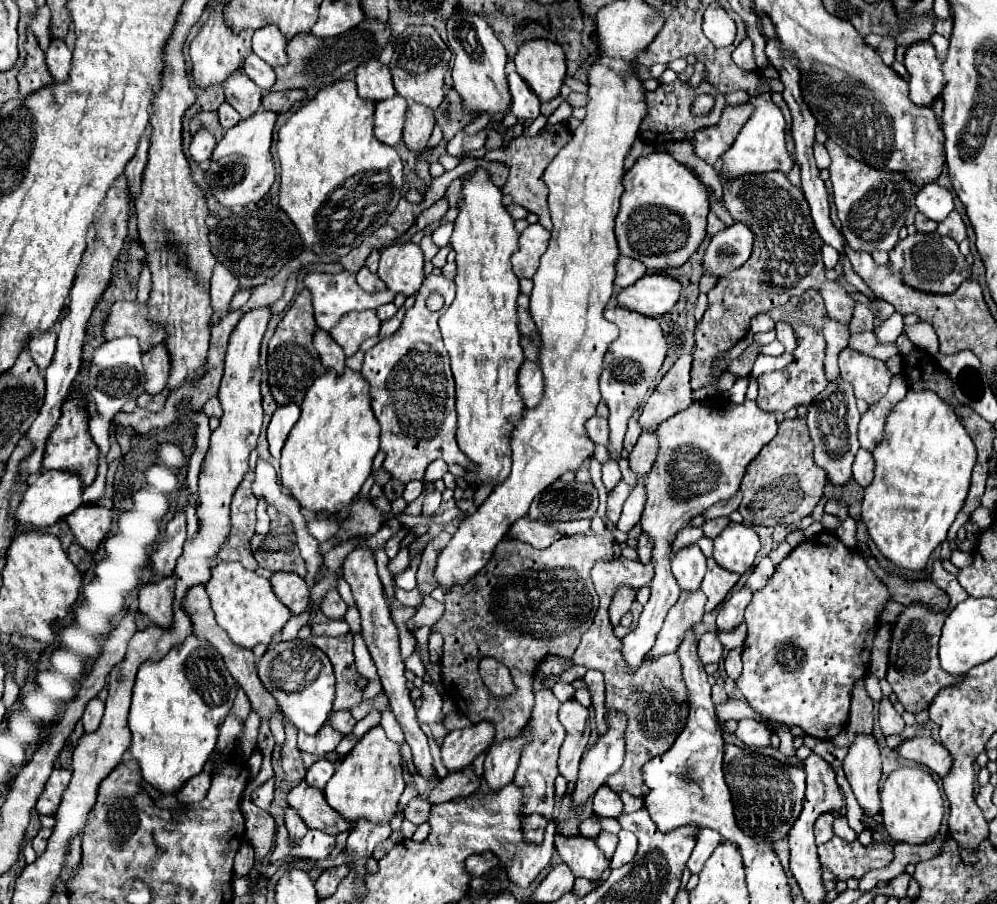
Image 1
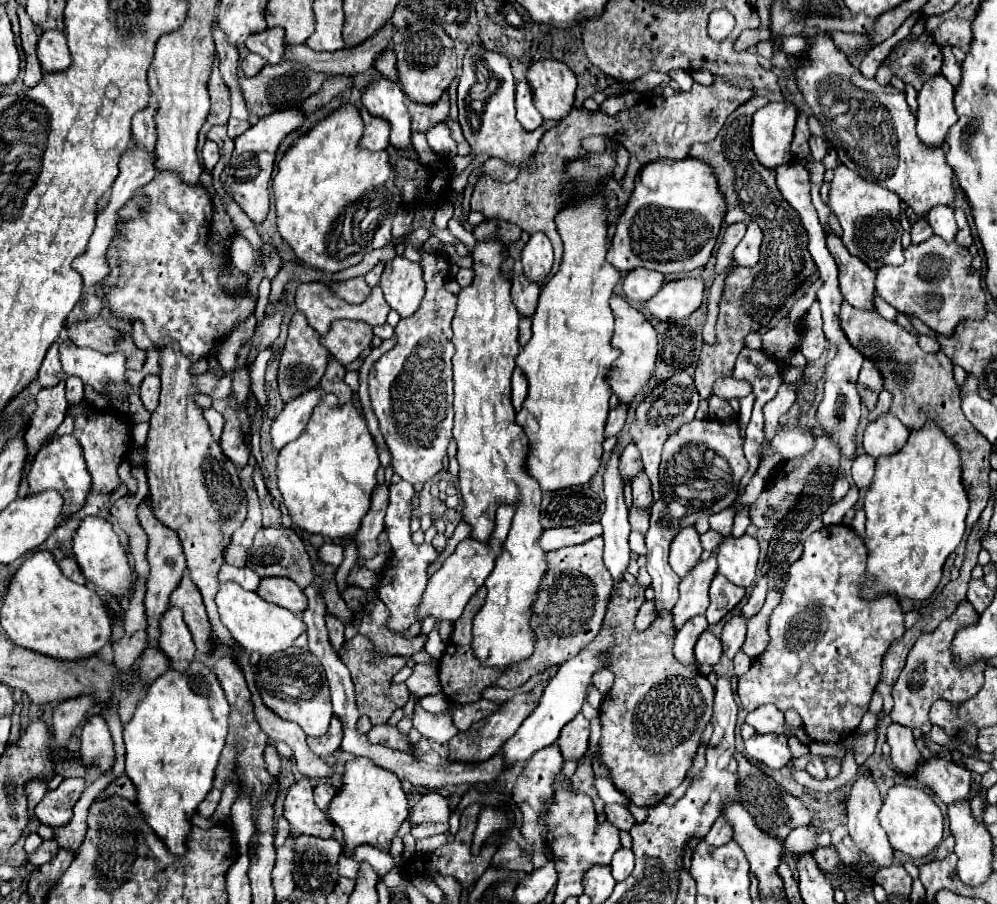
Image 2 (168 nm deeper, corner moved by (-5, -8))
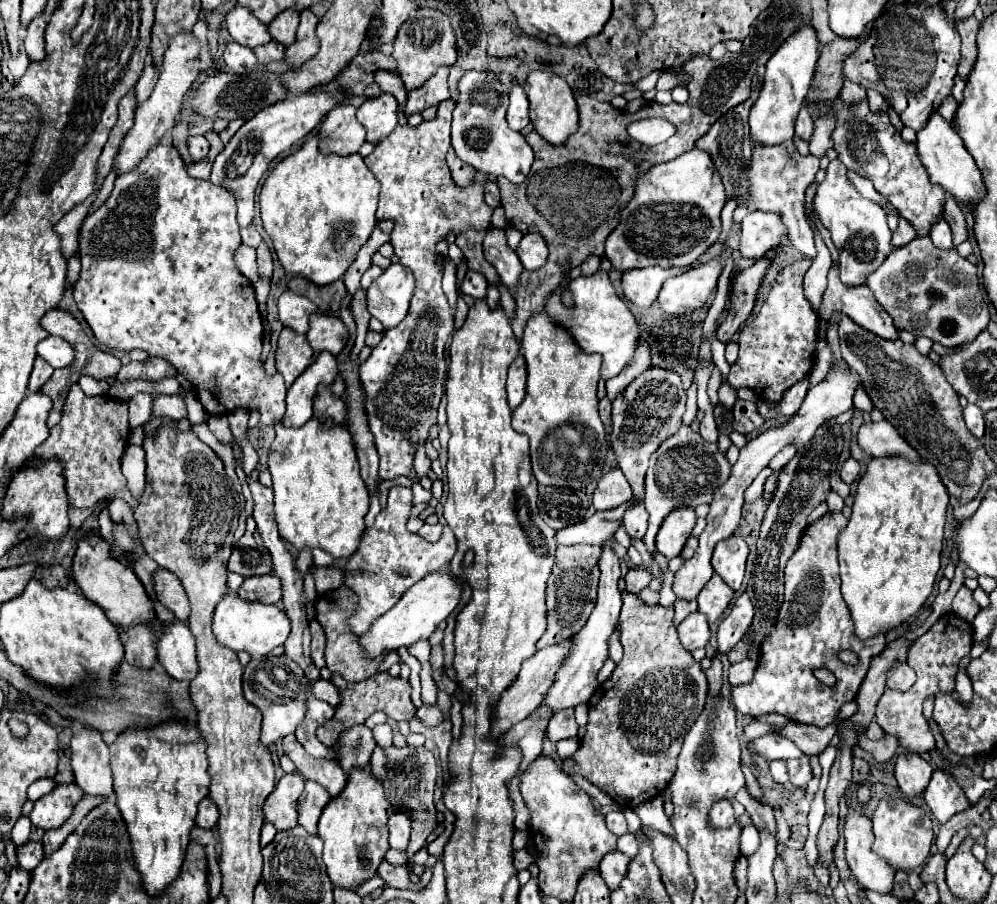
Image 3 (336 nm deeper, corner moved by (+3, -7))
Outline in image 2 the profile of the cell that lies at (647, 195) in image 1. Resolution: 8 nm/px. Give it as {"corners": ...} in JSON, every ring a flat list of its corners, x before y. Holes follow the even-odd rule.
{"corners":[[666,158,644,166,636,176,634,192,616,224,616,234,606,254,612,266,620,272,628,272,622,286,626,298,642,304,660,290,664,274,692,272,704,266,712,256,724,214,726,202,710,166,704,166,702,160]]}

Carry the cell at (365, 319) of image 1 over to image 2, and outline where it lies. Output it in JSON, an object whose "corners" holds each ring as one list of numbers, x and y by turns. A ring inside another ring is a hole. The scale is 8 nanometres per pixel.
{"corners":[[336,320,330,326,330,332,322,336,322,344,328,348,328,352,346,364,352,364,366,348,370,348,370,342,374,338,372,326,366,322,356,320]]}

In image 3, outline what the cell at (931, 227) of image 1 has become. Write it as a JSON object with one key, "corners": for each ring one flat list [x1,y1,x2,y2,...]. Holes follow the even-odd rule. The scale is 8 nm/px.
{"corners":[[900,217,900,223,898,223,898,229,892,233,892,245,894,247,902,247,902,245,908,245,912,239,916,237,916,231,912,229,912,225]]}

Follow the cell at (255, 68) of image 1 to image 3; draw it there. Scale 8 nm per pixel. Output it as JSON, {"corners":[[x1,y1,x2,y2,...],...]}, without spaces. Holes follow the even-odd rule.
{"corners":[[236,41,226,43,222,57,224,57,226,67,230,71,234,71,234,73,248,73,258,63,256,57,254,57,254,53,252,53,252,49,248,49,248,47,244,47,244,45,236,43]]}

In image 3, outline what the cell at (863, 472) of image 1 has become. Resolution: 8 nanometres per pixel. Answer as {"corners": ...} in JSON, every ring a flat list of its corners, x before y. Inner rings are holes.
{"corners":[[850,457,850,459,844,463,844,467,842,467,842,475,840,475,840,477,842,477,844,483,850,485,858,475,860,475,860,463,858,463,854,457]]}

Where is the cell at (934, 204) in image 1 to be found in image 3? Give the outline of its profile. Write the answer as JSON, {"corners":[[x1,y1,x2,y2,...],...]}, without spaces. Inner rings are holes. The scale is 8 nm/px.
{"corners":[[938,219,938,221,932,225,930,239,932,239,932,243,934,243,938,249,954,249,952,233,950,233,950,227,948,227,948,223,946,223,944,219]]}

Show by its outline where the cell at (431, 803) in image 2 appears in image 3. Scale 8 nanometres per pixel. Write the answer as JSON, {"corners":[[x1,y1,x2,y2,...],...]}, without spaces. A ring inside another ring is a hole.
{"corners":[[396,811,390,815,390,821,388,821,388,829,390,829,390,835,388,835,388,843,392,849,398,849,398,851,406,851,408,849,408,843,410,839,410,815,406,815,404,811]]}

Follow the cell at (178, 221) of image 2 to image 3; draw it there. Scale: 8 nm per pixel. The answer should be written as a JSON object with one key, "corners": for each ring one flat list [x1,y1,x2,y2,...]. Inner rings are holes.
{"corners":[[158,145,156,149,152,149,152,153,148,153,148,157,144,157,144,161,140,161,140,165,133,169,132,173,124,173,116,177,114,189,112,189,110,197,104,201,104,205,100,205,94,213,90,213,84,219,84,223,80,227,80,235,78,235,78,253,80,253,82,271,80,271,78,283,74,285,74,301,76,301,78,309,82,311,86,323,90,325,98,343,106,345,112,351,118,349,124,353,130,353,132,349,144,349,150,357,166,359,180,375,184,375,194,385,196,397,208,415,224,415,224,413,232,413,236,409,258,411,260,413,260,427,264,429,264,427,272,427,274,423,282,421,284,411,286,411,286,405,284,405,286,385,278,373,268,377,264,367,262,367,262,359,260,359,260,353,262,353,262,317,258,311,258,303,254,299,254,287,234,265,234,253,240,247,240,233,238,231,240,231,240,227,236,223,236,201,234,201,232,193,228,193,228,189,224,189,224,187,216,187,212,181,190,177,186,173,186,165,184,165,178,149,174,145],[118,245,152,245,152,249,146,249,144,255,138,255,138,249,136,251,124,249,124,253,122,253,124,257,120,257]]}

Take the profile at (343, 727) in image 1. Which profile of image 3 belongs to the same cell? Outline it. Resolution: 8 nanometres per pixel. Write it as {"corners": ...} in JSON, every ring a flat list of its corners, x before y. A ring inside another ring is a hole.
{"corners":[[360,725,344,731,338,743,330,749,336,753,336,761,342,765,342,769,350,773,354,767,368,767,374,747,376,743,372,731,366,725]]}

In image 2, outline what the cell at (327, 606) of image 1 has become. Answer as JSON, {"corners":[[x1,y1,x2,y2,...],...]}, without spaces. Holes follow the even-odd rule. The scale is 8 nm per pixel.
{"corners":[[328,614,326,616,326,626,328,626,328,632,330,632,330,642,338,650,340,644,344,642,344,622,340,618,336,618,334,614]]}

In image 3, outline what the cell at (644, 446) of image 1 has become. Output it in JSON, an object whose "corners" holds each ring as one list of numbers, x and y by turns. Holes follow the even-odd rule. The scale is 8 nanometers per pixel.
{"corners":[[642,503,632,505,626,513,624,513,624,529,628,533,630,539,642,539,648,527,648,513,644,509]]}

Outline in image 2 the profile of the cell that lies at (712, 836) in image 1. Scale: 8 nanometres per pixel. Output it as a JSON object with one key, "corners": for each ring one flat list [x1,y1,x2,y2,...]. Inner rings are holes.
{"corners":[[720,816,720,818,714,822,712,830,708,832,708,836,706,836,704,840,706,840,712,848,718,848,718,846,722,846,722,844,726,844,726,842,732,840,732,826]]}

